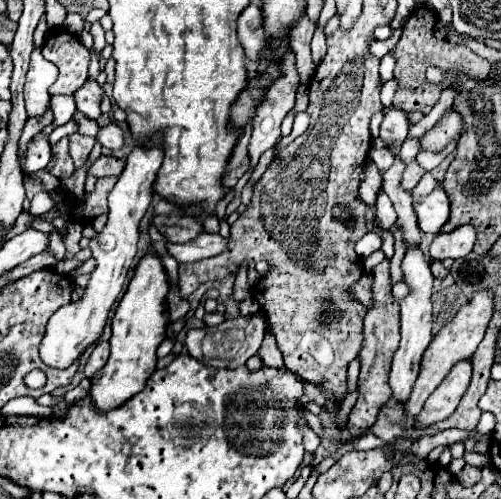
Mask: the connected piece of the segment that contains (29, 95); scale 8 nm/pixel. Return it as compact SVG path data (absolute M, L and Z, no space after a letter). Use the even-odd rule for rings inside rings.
M33 50L31 64L25 82L25 108L27 116L43 116L49 110L49 86L57 80L55 64L41 56L41 50Z

